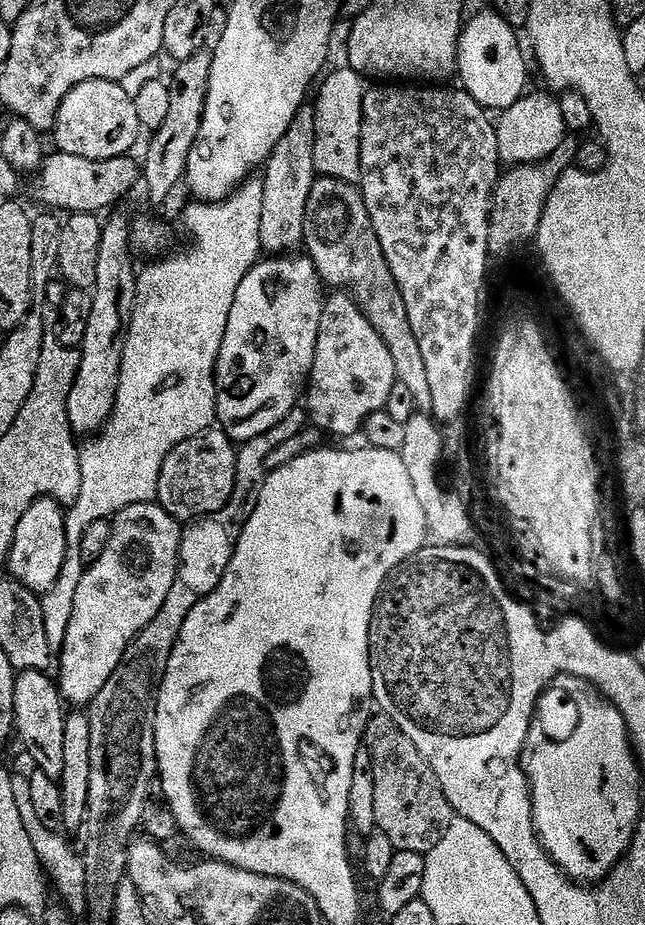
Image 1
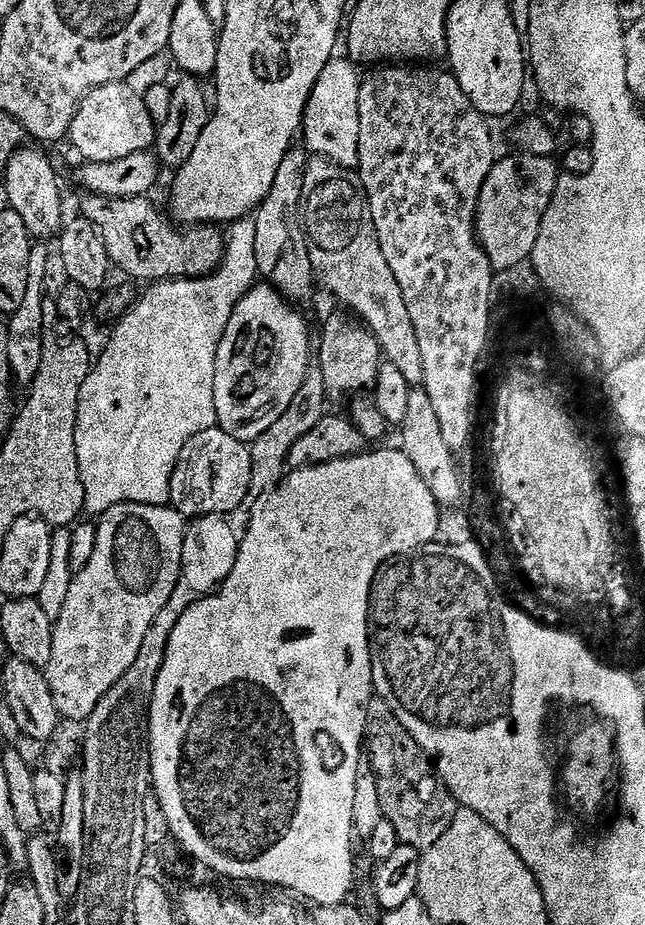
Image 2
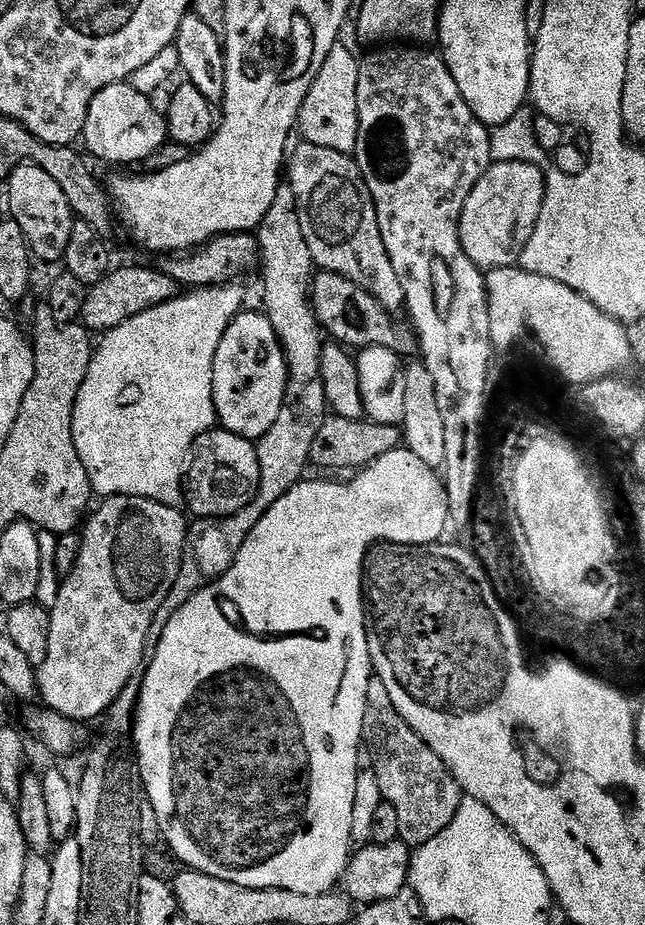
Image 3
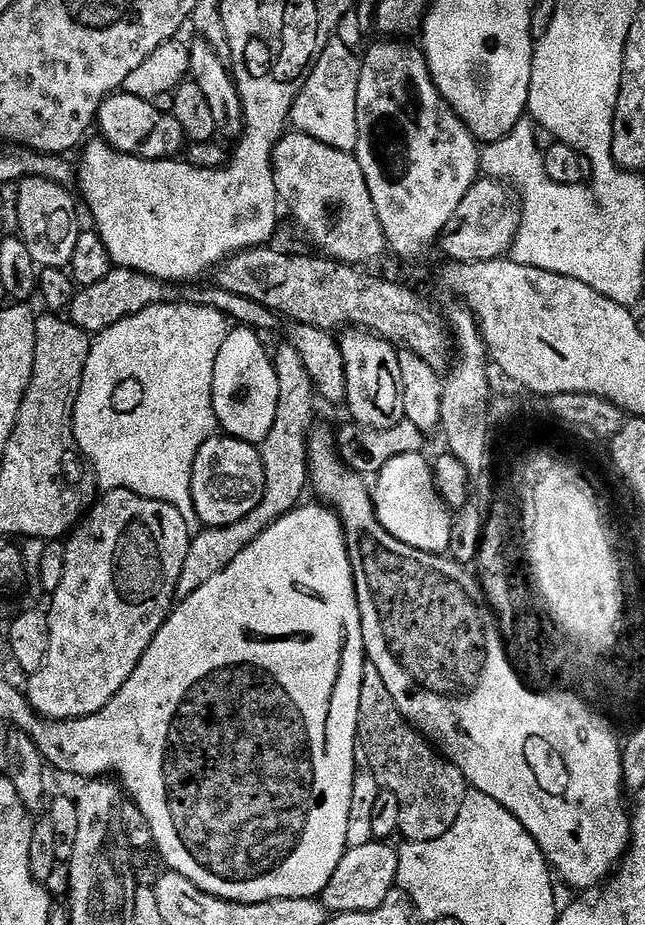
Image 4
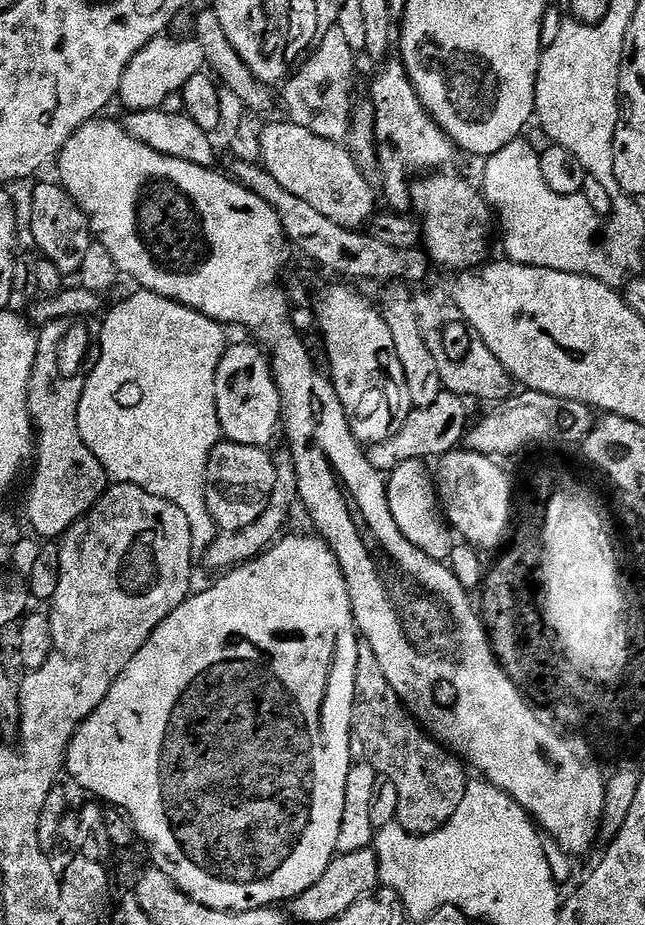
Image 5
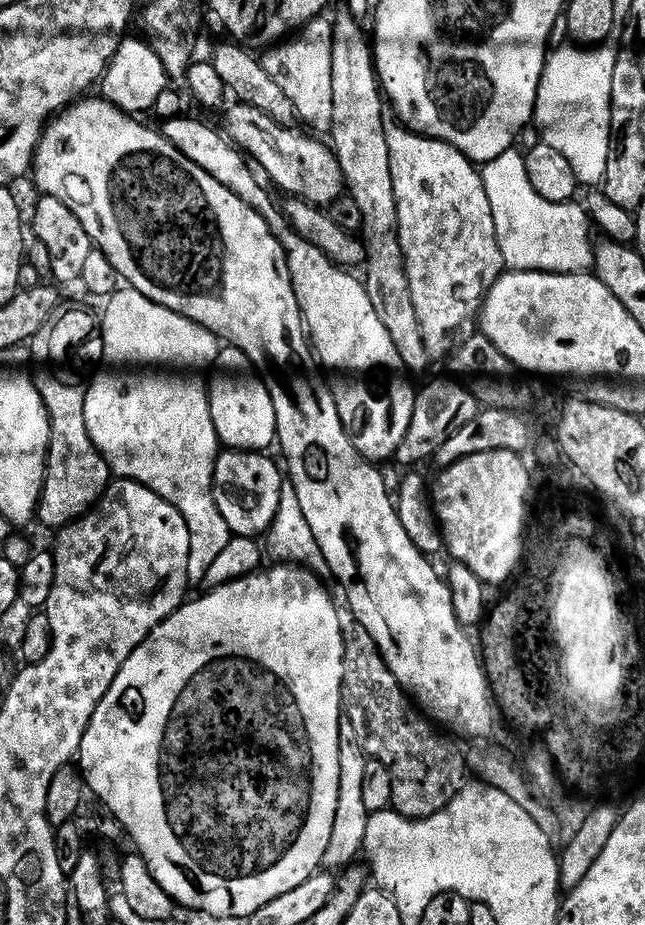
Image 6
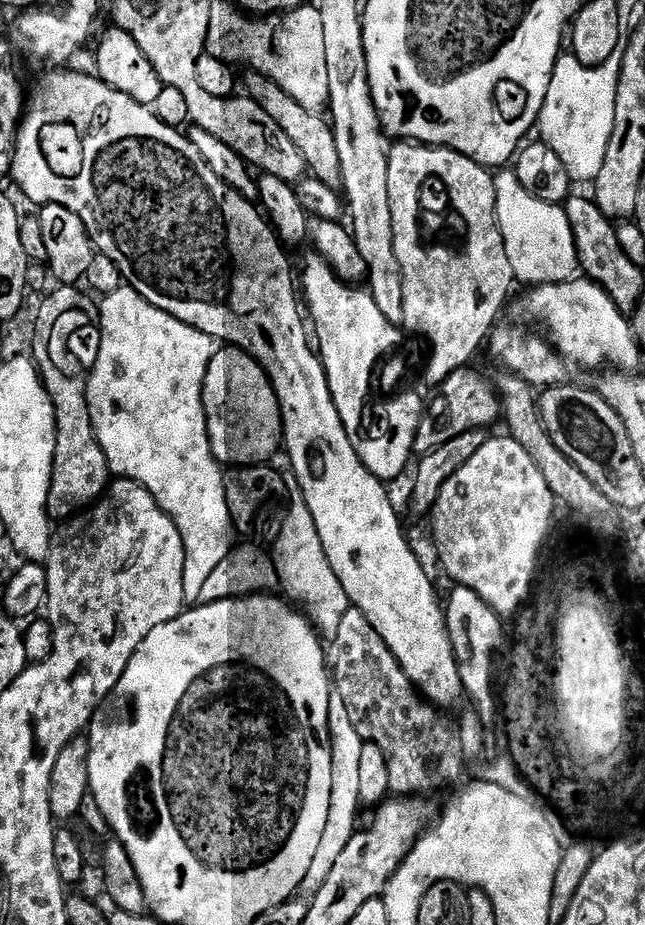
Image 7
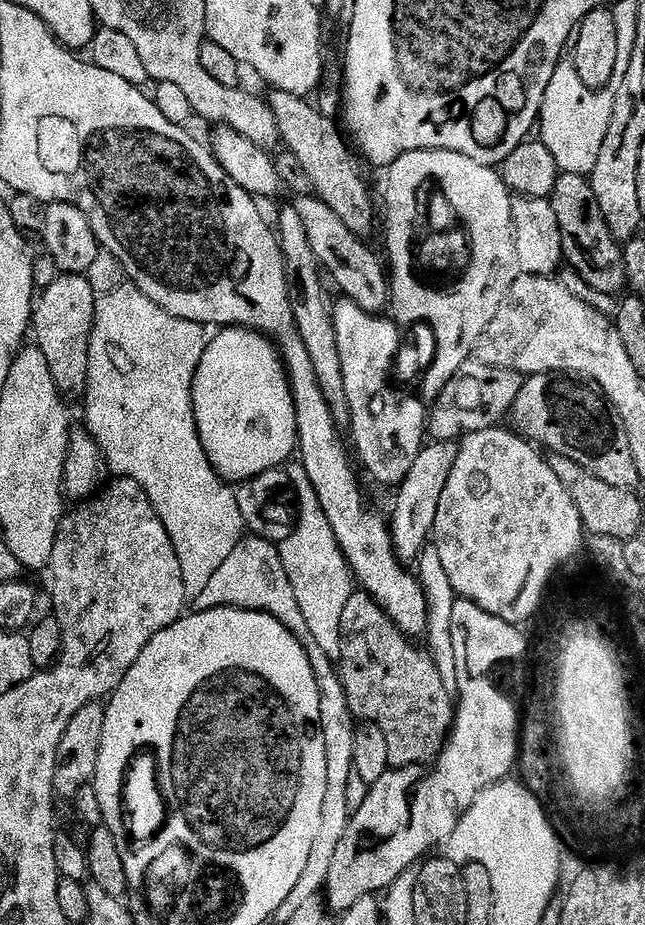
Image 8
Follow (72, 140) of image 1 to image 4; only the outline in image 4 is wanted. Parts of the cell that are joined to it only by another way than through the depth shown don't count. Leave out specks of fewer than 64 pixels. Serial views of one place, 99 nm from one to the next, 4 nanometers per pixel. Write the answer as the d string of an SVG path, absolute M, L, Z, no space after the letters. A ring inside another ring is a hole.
M119 91L108 97L100 108L98 117L99 135L112 148L125 152L127 156L141 156L147 160L171 160L185 151L186 137L178 118L171 112L163 112L152 105L152 101L132 97Z

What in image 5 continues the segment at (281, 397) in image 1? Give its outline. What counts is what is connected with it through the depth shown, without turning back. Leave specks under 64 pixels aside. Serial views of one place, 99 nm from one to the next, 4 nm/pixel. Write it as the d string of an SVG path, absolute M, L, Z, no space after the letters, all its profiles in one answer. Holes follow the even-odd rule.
M236 344L225 351L216 371L216 413L220 419L221 433L227 439L255 448L271 445L272 435L278 432L278 425L282 420L280 395L272 377L272 365L259 347L251 348L248 344Z

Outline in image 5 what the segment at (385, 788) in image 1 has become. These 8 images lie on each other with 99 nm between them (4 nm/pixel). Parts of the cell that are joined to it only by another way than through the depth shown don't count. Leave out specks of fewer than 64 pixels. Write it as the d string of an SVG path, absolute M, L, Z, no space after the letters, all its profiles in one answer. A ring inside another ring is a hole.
M363 642L358 646L358 670L354 670L352 734L359 751L360 748L364 751L363 759L374 766L376 773L388 778L398 790L395 823L402 825L409 836L434 834L442 826L446 826L450 818L454 818L454 810L458 810L459 804L462 803L462 794L466 794L470 779L469 773L464 773L465 765L421 728L416 717L408 711L404 701L394 690L394 686L386 682L386 674L378 663L374 650L370 650L370 646Z

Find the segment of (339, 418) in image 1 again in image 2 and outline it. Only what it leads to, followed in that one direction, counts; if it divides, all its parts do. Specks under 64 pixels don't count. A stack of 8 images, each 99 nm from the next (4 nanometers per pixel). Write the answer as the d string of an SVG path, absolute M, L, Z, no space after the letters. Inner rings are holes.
M332 316L325 322L324 333L320 336L318 370L322 374L328 395L332 398L352 398L367 393L375 385L380 373L382 353L379 342L363 323L352 320L347 320L344 316Z

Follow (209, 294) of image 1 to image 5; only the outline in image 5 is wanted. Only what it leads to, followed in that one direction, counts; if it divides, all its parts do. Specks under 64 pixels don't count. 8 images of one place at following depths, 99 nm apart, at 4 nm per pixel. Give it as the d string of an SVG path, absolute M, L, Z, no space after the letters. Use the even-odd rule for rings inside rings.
M137 291L137 296L133 300L128 300L125 304L120 304L104 320L104 329L100 332L100 357L96 360L96 365L92 368L92 373L88 376L88 381L83 381L80 389L80 401L78 402L78 434L82 442L102 462L104 471L117 484L133 484L182 510L186 514L186 522L190 522L190 534L192 535L192 547L197 553L203 554L214 542L218 535L218 529L210 510L206 506L204 498L204 471L208 455L212 453L212 447L221 443L222 433L220 430L220 419L216 413L216 371L220 365L220 360L226 351L224 344L225 325L218 320L211 320L195 312L193 308L182 306L173 300L162 298L153 292Z

